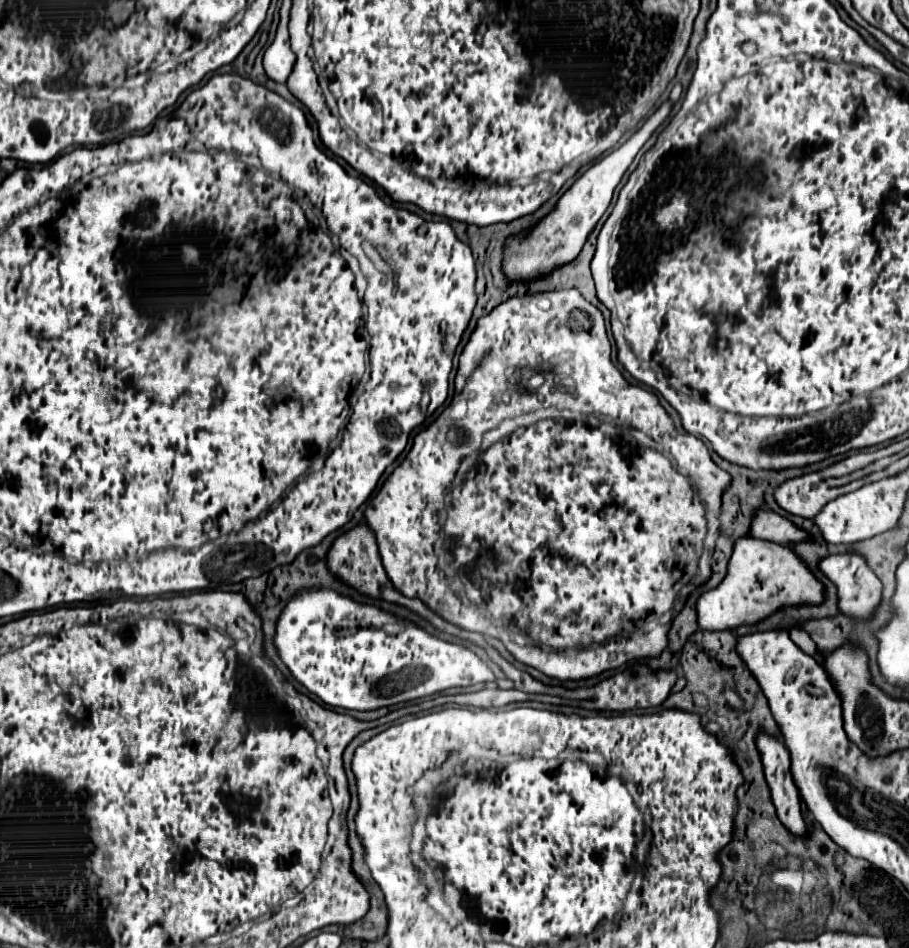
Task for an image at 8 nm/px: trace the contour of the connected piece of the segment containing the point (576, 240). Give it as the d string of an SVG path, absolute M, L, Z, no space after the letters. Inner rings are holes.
M670 101L662 103L654 111L654 115L650 115L646 119L646 123L624 145L620 145L618 149L614 149L612 153L608 153L606 157L596 161L584 175L580 175L576 179L576 183L560 197L556 209L550 215L546 215L538 223L538 227L534 227L528 235L524 235L524 239L522 237L516 237L516 239L512 237L508 241L508 247L506 247L506 253L504 253L506 255L504 257L506 259L504 261L504 273L510 275L510 279L514 279L514 281L530 279L530 277L548 273L550 269L576 259L576 255L582 251L582 245L586 243L588 233L594 229L598 219L606 213L606 209L612 201L614 189L622 181L622 177L624 177L626 169L630 167L630 163L634 161L636 153L650 139L650 135L660 127L660 123L668 117L670 109L672 109Z

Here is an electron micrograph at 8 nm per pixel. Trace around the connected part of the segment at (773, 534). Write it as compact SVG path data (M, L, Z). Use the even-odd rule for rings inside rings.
M766 507L756 509L754 519L750 523L750 535L758 537L758 539L768 539L768 541L774 541L774 543L782 543L782 545L786 545L788 541L808 539L808 535L802 529L798 529L794 523L776 515L774 511L770 511Z

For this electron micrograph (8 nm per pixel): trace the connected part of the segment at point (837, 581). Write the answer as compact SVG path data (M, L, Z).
M858 553L828 555L828 557L820 559L818 567L836 585L836 589L838 589L838 607L844 615L850 615L850 617L870 617L872 615L872 611L880 603L882 583L874 575L874 571L866 565L866 559L862 555L858 555Z

